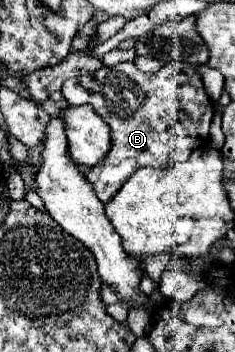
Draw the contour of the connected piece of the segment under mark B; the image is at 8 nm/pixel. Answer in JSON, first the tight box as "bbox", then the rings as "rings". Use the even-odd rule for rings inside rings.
{"bbox":[62,63,214,203],"rings":[[[118,63],[116,67],[102,67],[92,75],[68,79],[62,85],[62,95],[74,107],[92,105],[112,127],[112,151],[108,159],[86,173],[102,203],[112,199],[136,169],[148,165],[170,169],[208,143],[214,103],[206,95],[196,65],[170,63],[156,73],[142,73],[134,63]]]}

